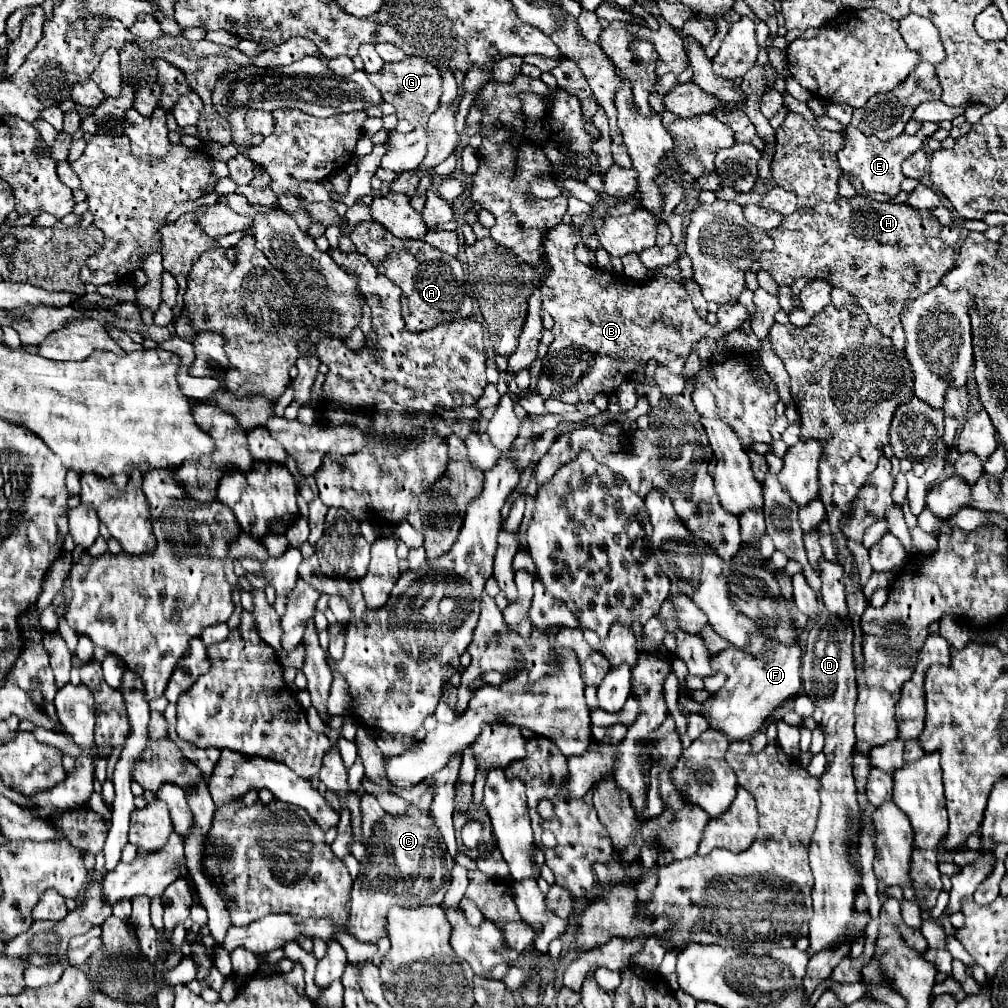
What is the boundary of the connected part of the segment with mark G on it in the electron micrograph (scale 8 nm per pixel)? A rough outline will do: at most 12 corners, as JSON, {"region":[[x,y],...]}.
{"region":[[423,59],[385,63],[369,81],[399,119],[427,123],[441,75]]}

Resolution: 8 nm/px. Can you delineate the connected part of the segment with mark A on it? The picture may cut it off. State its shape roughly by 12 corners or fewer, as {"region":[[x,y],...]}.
{"region":[[375,221],[351,241],[401,287],[409,331],[465,319],[457,257],[393,237]]}

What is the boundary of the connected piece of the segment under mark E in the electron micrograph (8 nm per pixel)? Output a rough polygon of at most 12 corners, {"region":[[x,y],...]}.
{"region":[[937,123],[889,143],[847,125],[839,165],[867,191],[891,199],[905,179],[901,163]]}

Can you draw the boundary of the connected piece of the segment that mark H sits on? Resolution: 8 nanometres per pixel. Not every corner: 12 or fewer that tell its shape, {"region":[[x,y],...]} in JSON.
{"region":[[795,211],[757,263],[849,291],[883,335],[955,261],[929,211]]}

